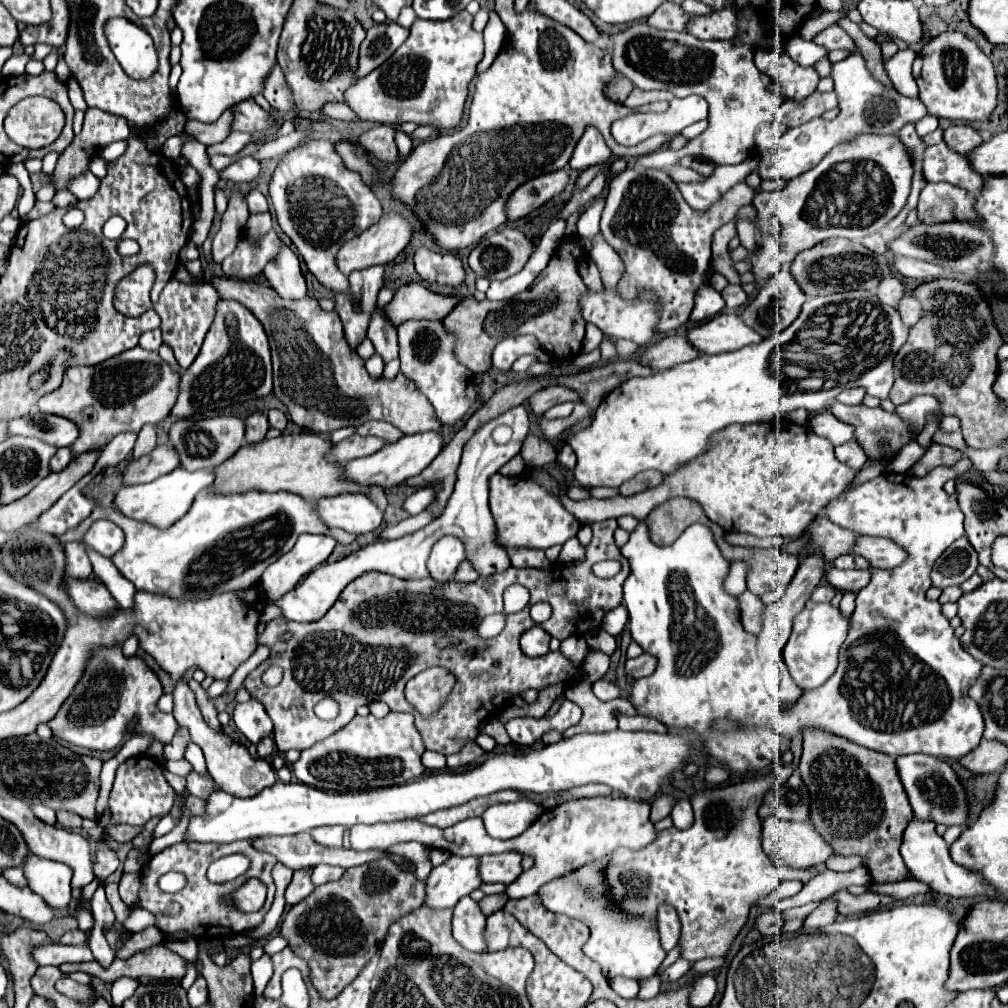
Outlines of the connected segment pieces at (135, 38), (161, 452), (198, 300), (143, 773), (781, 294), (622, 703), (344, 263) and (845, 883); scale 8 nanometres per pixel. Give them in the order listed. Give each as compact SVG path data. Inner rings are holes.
M112 18L106 24L106 36L114 56L128 76L148 78L158 66L158 54L150 36L136 24L124 18Z
M158 446L150 454L140 456L138 460L132 458L122 470L122 486L134 486L152 482L158 476L164 476L180 466L178 454L170 446Z
M172 278L166 284L166 288L162 290L158 304L154 304L154 310L162 318L162 326L160 326L162 340L172 346L174 356L176 356L182 370L186 370L194 362L194 358L198 356L202 340L212 324L216 302L218 302L218 294L214 292L214 288L208 282L204 282L200 286L192 286L192 284L184 284L180 280Z
M138 754L128 758L124 764L118 766L114 786L110 792L110 816L104 826L104 834L108 834L110 828L118 824L130 824L130 826L144 826L154 816L166 816L174 804L176 792L168 784L168 780L162 776L162 766L154 758L146 754Z
M778 276L758 290L756 302L750 302L744 308L742 320L766 338L790 326L798 318L804 300L806 296L792 276Z
M582 680L580 684L570 686L564 696L568 700L576 702L584 714L576 726L562 732L562 738L570 738L570 736L580 734L580 732L610 732L610 730L618 728L618 716L620 714L626 714L626 716L636 714L634 706L626 698L616 698L616 700L608 700L608 702L598 700L590 692L588 680ZM578 692L582 692L582 694L578 696Z
M394 212L384 214L378 224L370 226L360 236L348 240L338 250L338 270L344 276L350 276L350 272L354 272L354 270L364 270L364 268L370 268L370 266L390 264L406 248L406 244L410 242L410 234L412 234L412 226L402 216L398 216Z
M864 866L854 868L850 872L834 872L834 870L820 870L818 876L814 876L814 880L810 880L808 884L804 884L804 888L792 896L792 898L784 898L776 908L778 910L790 910L794 906L802 906L802 904L810 904L810 902L820 902L826 896L830 896L834 890L838 888L848 888L850 884L868 884L870 876L864 870Z

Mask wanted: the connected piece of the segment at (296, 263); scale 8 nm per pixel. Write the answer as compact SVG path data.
M282 244L278 256L266 264L264 276L282 298L298 300L306 296L306 282L300 272L300 260L286 244Z

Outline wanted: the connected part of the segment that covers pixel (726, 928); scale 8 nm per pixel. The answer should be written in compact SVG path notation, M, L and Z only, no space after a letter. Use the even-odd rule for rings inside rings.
M782 766L780 778L776 774L754 778L736 786L716 788L716 790L702 790L694 794L692 808L696 822L688 830L668 828L658 832L658 840L648 844L640 850L618 848L608 856L610 868L606 868L606 880L610 880L610 888L614 888L614 896L622 900L626 912L638 912L638 916L650 916L656 920L656 910L660 904L668 904L678 912L680 918L680 958L688 962L696 962L702 958L724 958L730 950L740 928L748 922L750 906L770 892L784 880L802 880L808 882L816 872L814 870L794 870L786 866L778 866L762 852L760 846L760 820L758 820L758 806L762 804L762 796L778 782L786 780L792 774L790 766Z

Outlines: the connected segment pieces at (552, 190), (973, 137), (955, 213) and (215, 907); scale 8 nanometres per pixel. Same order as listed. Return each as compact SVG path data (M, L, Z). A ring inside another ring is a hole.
M556 170L546 176L536 176L526 184L520 184L506 204L506 218L512 222L526 218L532 210L540 208L552 196L560 194L568 186L568 182L568 172Z
M956 124L956 126L948 126L944 130L944 142L958 154L966 156L970 154L978 144L982 144L980 134L968 126L968 124Z
M938 182L926 184L918 198L918 220L924 224L938 224L946 220L972 220L974 196L966 190Z
M178 842L178 844L174 844L174 846L166 848L166 850L162 850L160 854L154 854L152 860L146 862L146 866L142 870L142 888L138 892L138 904L140 904L140 908L146 908L148 912L152 912L156 916L156 928L160 932L172 934L178 931L186 931L193 935L195 939L199 939L206 935L206 932L198 932L198 924L204 926L204 928L224 926L224 928L228 928L234 934L242 934L242 932L254 930L256 926L262 924L266 912L272 906L274 892L276 892L276 886L274 886L274 880L272 880L272 874L270 874L274 864L276 864L276 858L272 854L266 854L266 852L240 852L240 854L244 854L250 860L249 870L244 875L228 882L228 884L212 884L206 878L208 866L214 860L218 860L220 856L228 856L228 854L238 854L238 852L200 852L200 844ZM166 872L180 872L180 874L186 876L186 886L184 886L182 892L178 892L178 896L168 896L166 892L162 892L158 888L158 878L162 874L166 874ZM250 878L262 880L268 886L268 898L266 898L266 904L264 904L262 910L258 910L254 914L246 914L246 912L238 912L234 908L228 908L228 906L220 904L218 898L222 898L226 892L232 892L234 888L242 886ZM172 906L178 906L178 912L174 912Z

